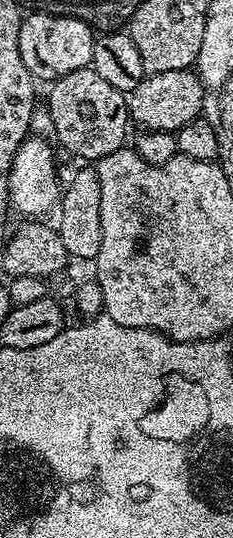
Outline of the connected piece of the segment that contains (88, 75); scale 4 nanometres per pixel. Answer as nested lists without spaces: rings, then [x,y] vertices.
[[[92,66],[75,69],[63,77],[52,80],[47,108],[54,122],[53,135],[81,161],[96,161],[115,153],[126,146],[125,134],[131,128],[126,92],[115,89],[103,81]]]

